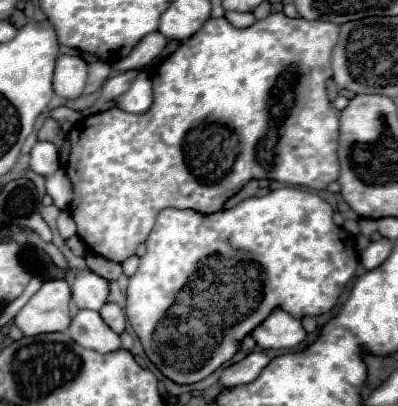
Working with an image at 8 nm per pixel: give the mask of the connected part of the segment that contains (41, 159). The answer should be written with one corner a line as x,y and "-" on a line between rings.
37,141
35,147
31,149
31,169
37,171
39,175
53,175
59,169
59,153
57,147
51,141

